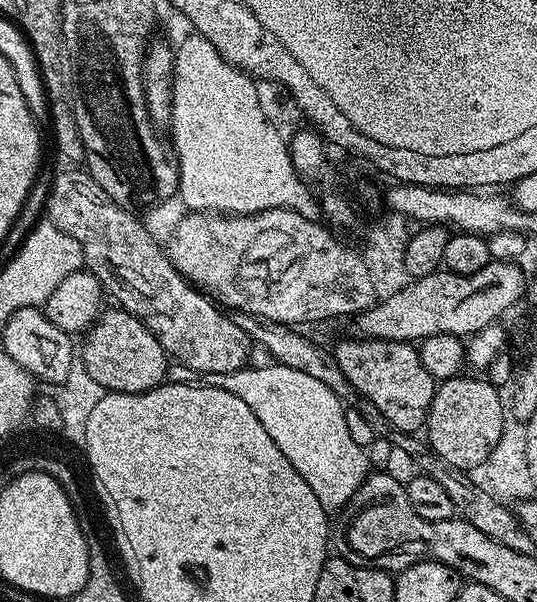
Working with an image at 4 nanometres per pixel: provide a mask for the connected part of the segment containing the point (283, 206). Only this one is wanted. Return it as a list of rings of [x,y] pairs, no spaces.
[[[191,37],[175,47],[170,142],[180,166],[179,201],[184,201],[192,212],[257,214],[263,210],[296,210],[302,216],[315,219],[318,214],[317,199],[312,199],[311,192],[304,187],[305,179],[296,173],[285,135],[276,134],[275,128],[268,126],[268,114],[260,103],[257,83],[252,75],[229,64],[218,48],[210,44],[210,40]]]

